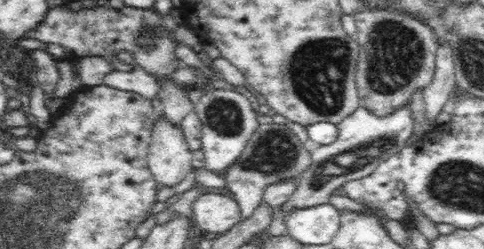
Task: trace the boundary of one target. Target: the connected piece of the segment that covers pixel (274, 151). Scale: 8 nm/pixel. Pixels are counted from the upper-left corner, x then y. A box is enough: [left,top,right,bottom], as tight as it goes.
[221,123,311,220]

